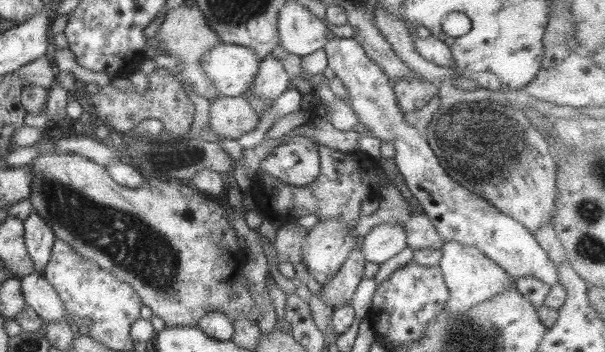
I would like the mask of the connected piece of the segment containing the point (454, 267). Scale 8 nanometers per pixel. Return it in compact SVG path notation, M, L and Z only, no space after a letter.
M445 241L441 247L442 258L439 267L442 269L444 281L450 292L449 300L444 309L451 311L453 315L465 315L482 301L492 299L495 295L516 288L515 278L507 274L501 266L489 259L482 251L473 245L457 243L455 241Z

